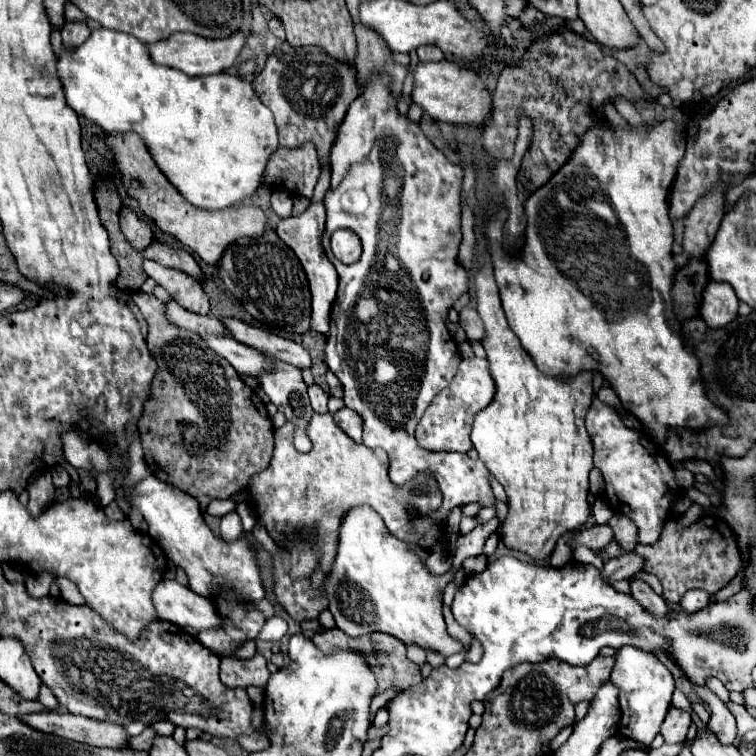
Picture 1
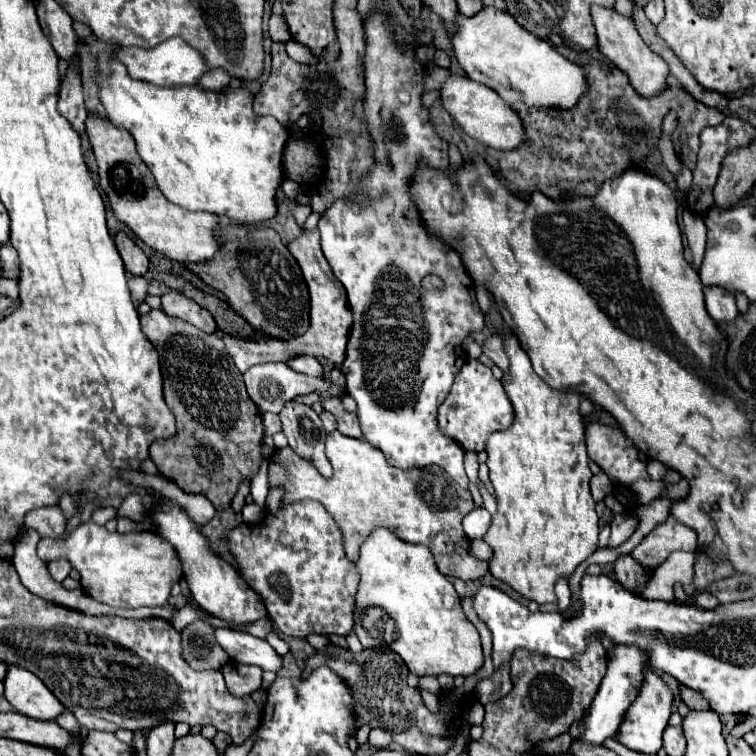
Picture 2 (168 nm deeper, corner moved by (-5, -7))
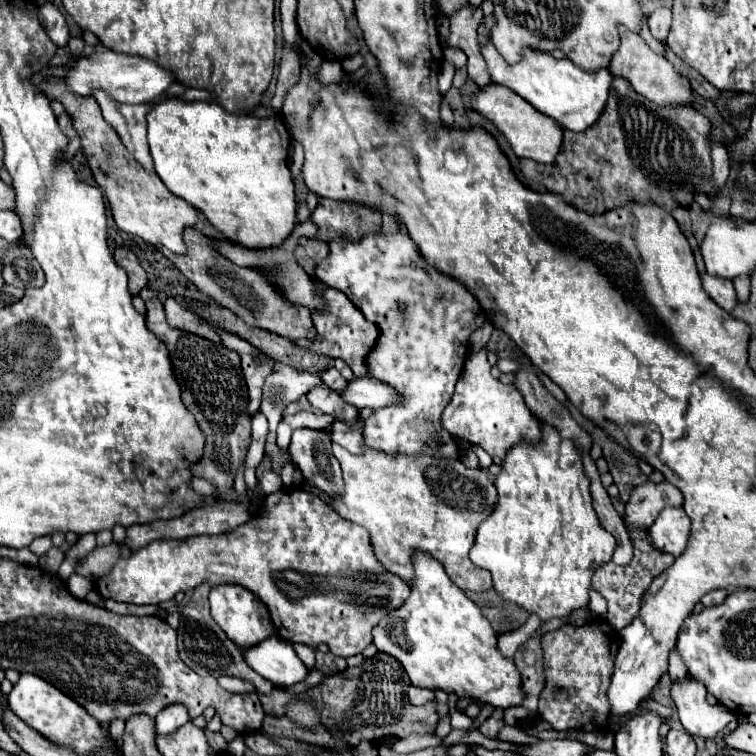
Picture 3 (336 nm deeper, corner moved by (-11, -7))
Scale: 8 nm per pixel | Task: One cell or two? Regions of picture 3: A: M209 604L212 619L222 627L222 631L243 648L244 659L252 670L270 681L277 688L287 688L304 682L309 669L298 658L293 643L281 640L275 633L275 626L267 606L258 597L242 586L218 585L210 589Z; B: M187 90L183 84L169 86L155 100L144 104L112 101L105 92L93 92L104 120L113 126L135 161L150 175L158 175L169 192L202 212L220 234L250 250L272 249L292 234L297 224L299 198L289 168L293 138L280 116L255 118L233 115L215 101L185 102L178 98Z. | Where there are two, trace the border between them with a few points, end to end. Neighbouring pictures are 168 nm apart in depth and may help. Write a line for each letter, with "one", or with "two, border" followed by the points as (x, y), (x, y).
A: two, border (275, 634), (269, 635), (255, 645), (243, 649)
B: two, border (177, 97), (168, 97), (154, 103), (146, 115), (146, 141), (155, 174)

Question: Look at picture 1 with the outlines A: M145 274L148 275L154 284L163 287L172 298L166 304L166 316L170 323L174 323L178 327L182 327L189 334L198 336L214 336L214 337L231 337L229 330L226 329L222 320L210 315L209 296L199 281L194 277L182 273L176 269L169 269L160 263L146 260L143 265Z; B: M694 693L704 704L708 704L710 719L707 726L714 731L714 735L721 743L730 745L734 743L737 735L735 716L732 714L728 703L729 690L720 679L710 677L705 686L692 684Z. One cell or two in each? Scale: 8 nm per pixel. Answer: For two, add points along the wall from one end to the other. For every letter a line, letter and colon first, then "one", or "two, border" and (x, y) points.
A: two, border (171, 300), (187, 310), (209, 315)
B: two, border (705, 686), (716, 695), (727, 706)

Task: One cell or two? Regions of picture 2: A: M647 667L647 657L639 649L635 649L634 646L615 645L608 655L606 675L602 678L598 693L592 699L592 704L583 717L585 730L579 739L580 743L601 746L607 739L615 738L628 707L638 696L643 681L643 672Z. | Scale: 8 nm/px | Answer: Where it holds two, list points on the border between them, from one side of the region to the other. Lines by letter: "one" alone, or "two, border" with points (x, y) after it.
A: one

